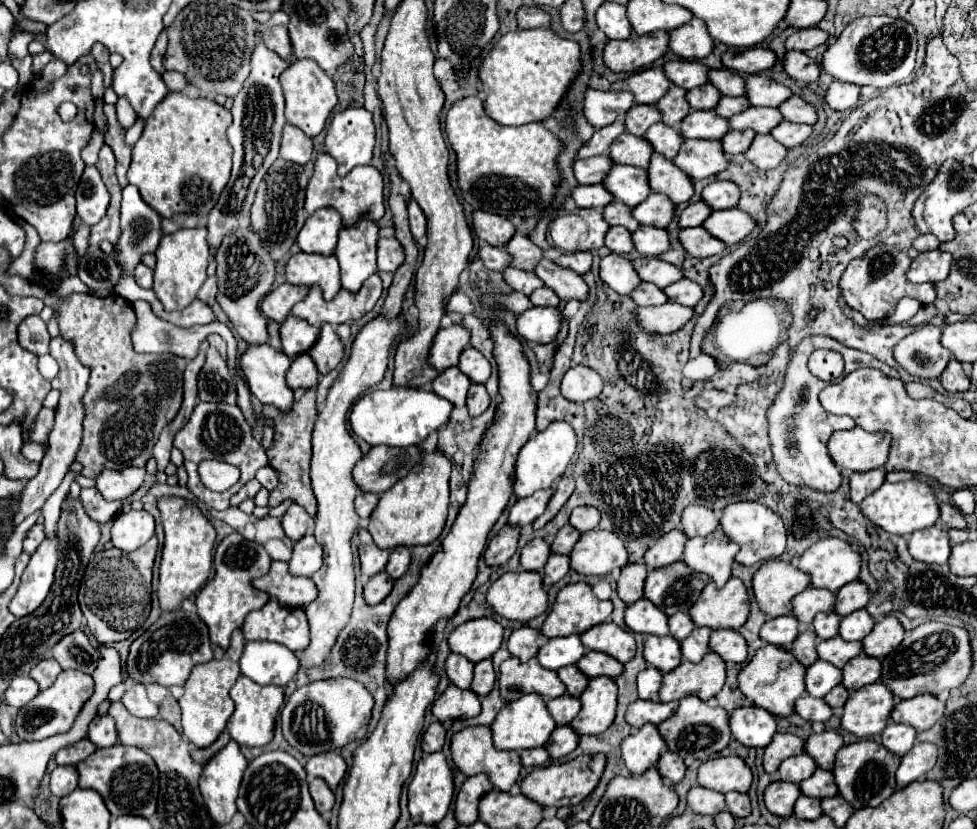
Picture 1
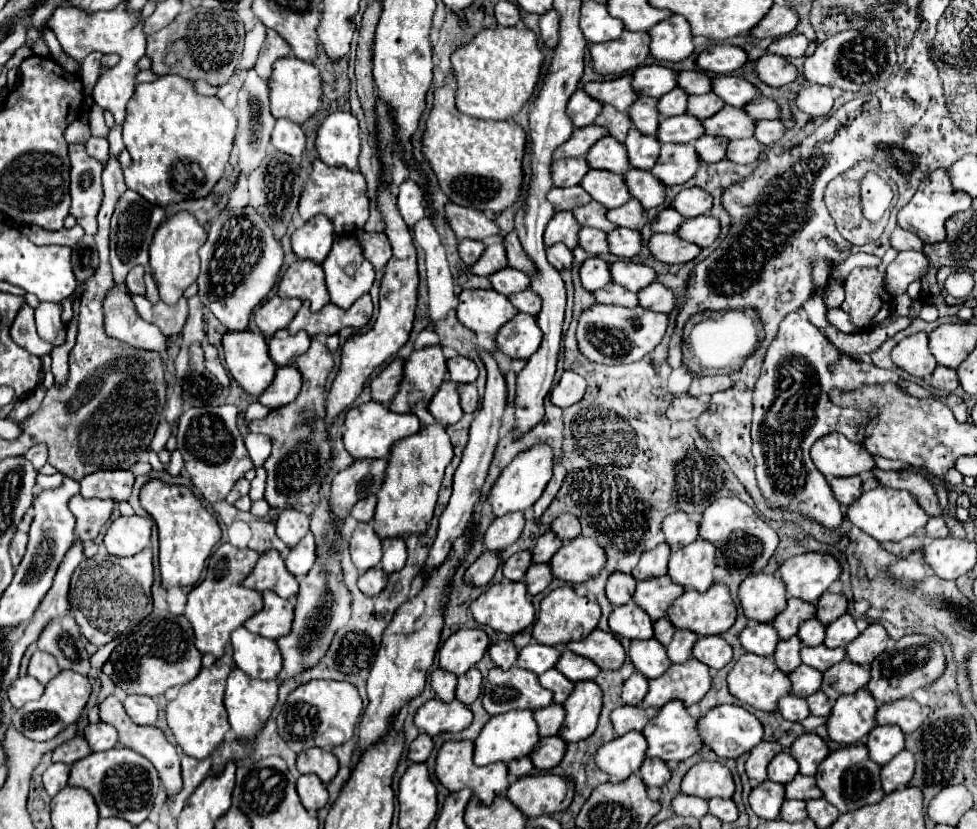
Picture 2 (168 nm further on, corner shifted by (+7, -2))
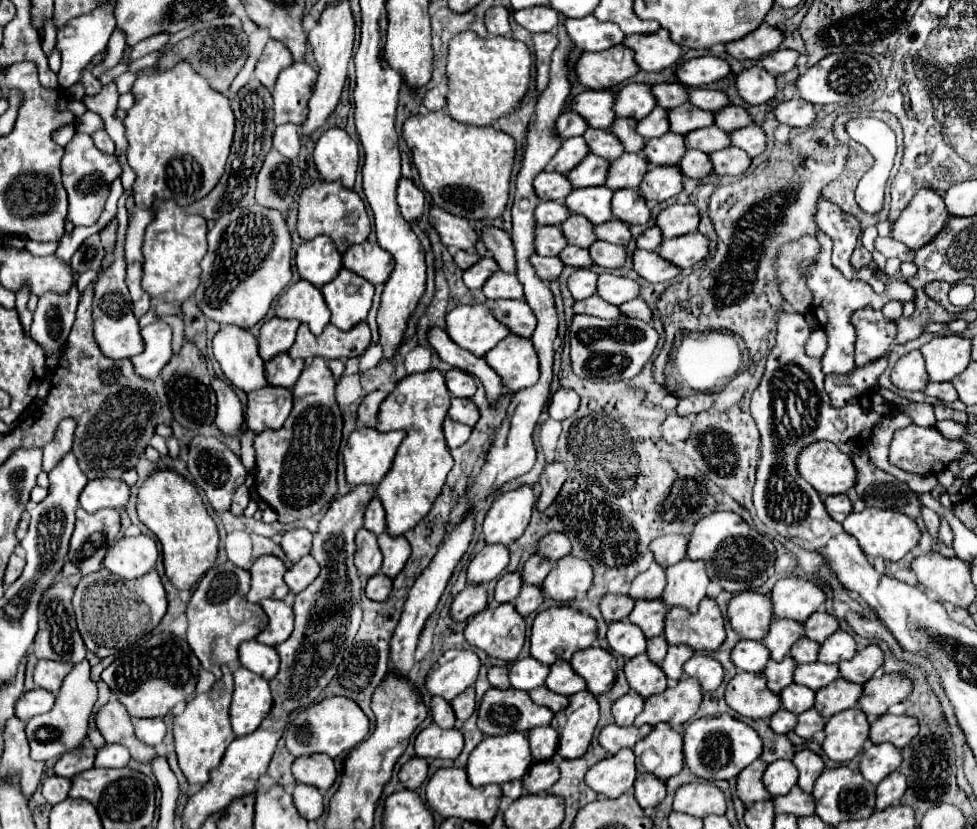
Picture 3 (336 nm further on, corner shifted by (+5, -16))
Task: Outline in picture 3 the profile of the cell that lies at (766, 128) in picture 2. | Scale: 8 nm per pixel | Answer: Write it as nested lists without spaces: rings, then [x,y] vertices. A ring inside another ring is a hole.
[[[749,124],[749,126],[743,126],[739,130],[733,130],[729,134],[729,140],[731,140],[731,146],[745,150],[751,158],[763,154],[765,142],[767,142],[763,130],[757,124]]]

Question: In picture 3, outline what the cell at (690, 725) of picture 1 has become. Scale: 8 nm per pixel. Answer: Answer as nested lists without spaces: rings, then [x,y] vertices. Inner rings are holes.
[[[659,722],[651,734],[633,746],[637,772],[651,772],[659,780],[667,780],[683,768],[683,736],[669,724]]]

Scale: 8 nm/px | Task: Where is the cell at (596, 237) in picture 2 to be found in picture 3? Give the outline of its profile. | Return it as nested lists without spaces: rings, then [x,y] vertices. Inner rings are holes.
[[[565,246],[559,252],[559,260],[565,266],[573,266],[573,268],[591,266],[591,256],[587,256],[587,250],[585,248],[575,248],[575,246]]]

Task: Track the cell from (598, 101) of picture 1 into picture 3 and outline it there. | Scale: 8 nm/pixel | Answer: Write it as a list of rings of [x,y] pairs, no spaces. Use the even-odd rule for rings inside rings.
[[[565,110],[555,120],[555,134],[563,140],[571,138],[571,136],[581,136],[585,130],[587,130],[587,122],[581,116],[577,116],[575,112]]]

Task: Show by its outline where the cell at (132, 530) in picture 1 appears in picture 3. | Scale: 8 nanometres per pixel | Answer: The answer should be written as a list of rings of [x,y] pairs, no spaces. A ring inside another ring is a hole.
[[[135,536],[135,538],[121,538],[117,544],[107,552],[103,564],[115,576],[123,580],[135,580],[147,574],[157,562],[157,544],[151,536]]]

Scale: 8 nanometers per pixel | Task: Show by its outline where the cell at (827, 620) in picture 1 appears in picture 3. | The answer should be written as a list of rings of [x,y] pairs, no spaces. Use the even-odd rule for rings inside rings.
[[[801,638],[797,644],[793,644],[791,648],[791,658],[797,664],[807,664],[807,662],[815,662],[819,654],[819,644],[807,638]]]

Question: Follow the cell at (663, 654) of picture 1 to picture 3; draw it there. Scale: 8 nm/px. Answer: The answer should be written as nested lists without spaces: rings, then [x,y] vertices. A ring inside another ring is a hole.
[[[645,654],[631,658],[625,664],[623,672],[625,672],[625,678],[627,678],[631,690],[643,698],[659,694],[667,688],[667,678],[665,678],[661,666],[653,664]]]

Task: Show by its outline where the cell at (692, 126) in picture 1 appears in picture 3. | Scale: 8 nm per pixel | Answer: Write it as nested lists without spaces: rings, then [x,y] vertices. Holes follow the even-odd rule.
[[[667,132],[659,138],[651,138],[645,142],[645,148],[641,154],[645,160],[653,166],[663,166],[663,164],[677,164],[679,156],[685,152],[683,148],[683,136],[675,136],[673,132]]]

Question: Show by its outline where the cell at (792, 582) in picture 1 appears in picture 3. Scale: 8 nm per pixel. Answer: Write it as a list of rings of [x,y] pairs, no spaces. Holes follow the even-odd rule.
[[[757,592],[735,594],[727,608],[731,628],[745,640],[761,640],[771,624],[771,600]]]

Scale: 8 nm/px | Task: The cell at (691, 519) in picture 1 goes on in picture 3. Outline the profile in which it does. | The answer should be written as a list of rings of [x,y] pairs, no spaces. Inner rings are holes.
[[[661,536],[649,544],[649,550],[655,556],[655,562],[663,568],[677,564],[687,556],[687,538],[685,536]]]

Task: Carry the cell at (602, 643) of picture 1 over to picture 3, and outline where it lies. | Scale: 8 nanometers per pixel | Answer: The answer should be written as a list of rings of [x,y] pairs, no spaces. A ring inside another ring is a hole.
[[[591,646],[587,650],[577,652],[571,658],[571,666],[587,682],[587,690],[593,696],[609,692],[617,676],[617,662],[613,654],[599,646]]]

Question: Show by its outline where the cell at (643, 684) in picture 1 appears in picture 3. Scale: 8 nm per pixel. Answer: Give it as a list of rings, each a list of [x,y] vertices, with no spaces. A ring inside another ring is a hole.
[[[629,692],[629,694],[621,696],[611,706],[611,714],[615,718],[615,724],[619,724],[619,726],[631,726],[635,716],[641,710],[643,710],[643,698],[637,696],[635,692]]]

